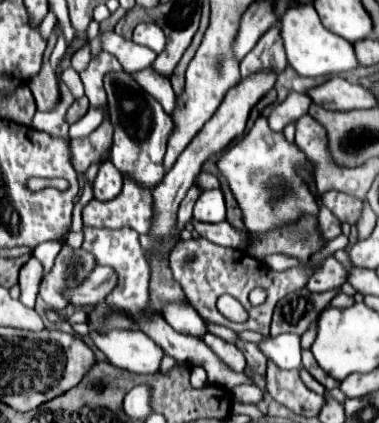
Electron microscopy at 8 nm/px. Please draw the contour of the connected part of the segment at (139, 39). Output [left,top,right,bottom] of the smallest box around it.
[132,22,166,54]

